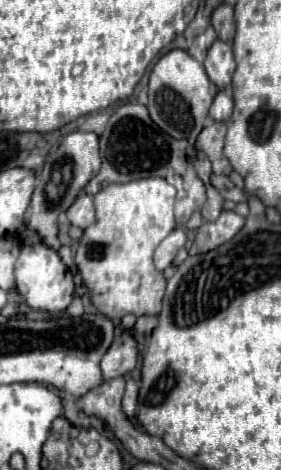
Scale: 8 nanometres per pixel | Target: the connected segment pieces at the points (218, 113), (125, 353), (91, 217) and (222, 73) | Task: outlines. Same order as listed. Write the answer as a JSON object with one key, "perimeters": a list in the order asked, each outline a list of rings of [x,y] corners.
{"perimeters":[[[[219,91],[217,97],[213,99],[211,109],[209,109],[211,119],[215,119],[215,121],[227,121],[231,117],[231,113],[233,113],[233,99],[227,97],[223,91]]],[[[123,331],[119,337],[115,337],[115,341],[101,359],[103,379],[107,381],[123,377],[131,369],[135,369],[135,365],[137,365],[137,343],[129,331]]],[[[81,193],[75,203],[67,209],[67,219],[75,227],[89,227],[95,221],[95,207],[93,207],[93,197],[87,193]]],[[[217,39],[211,49],[207,51],[207,59],[205,59],[205,71],[209,75],[209,79],[219,87],[225,89],[235,73],[235,59],[231,53],[231,47],[227,43],[223,43],[221,39]]]]}

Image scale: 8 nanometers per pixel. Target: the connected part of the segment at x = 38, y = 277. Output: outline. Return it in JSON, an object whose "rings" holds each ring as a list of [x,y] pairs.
{"rings":[[[37,243],[21,249],[19,259],[15,263],[15,283],[17,283],[19,295],[25,299],[25,303],[31,309],[45,311],[51,315],[63,313],[71,305],[73,293],[75,293],[75,281],[71,271],[65,267],[59,253],[45,243]]]}

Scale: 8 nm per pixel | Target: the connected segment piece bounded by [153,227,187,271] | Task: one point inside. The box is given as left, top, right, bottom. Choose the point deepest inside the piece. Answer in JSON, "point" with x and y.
{"point":[165,253]}

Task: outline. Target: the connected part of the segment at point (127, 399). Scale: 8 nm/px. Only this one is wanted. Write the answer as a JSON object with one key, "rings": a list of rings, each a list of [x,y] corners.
{"rings":[[[133,379],[127,381],[127,387],[125,387],[125,395],[123,395],[123,413],[133,419],[135,417],[135,407],[137,407],[137,383]]]}

